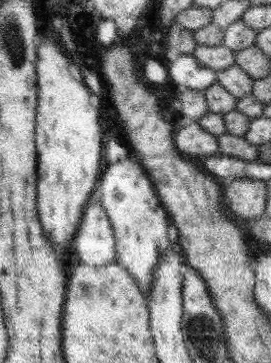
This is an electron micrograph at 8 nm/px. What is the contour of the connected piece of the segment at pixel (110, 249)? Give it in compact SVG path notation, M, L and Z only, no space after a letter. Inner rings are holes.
M97 198L89 199L80 222L72 242L73 261L88 266L114 263L116 256L114 229L105 208Z

